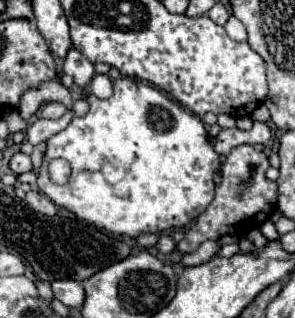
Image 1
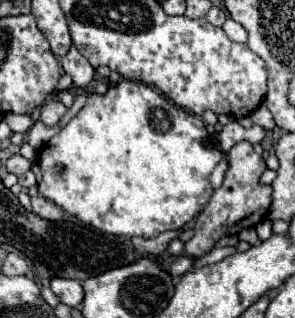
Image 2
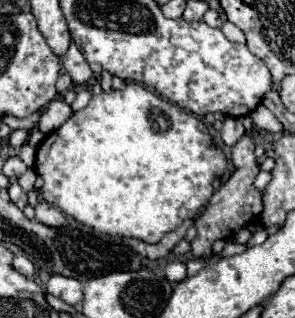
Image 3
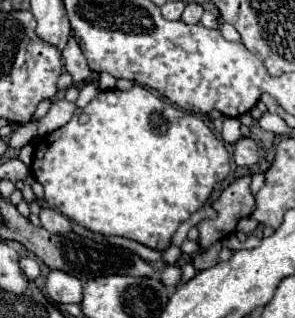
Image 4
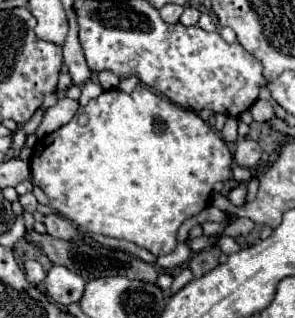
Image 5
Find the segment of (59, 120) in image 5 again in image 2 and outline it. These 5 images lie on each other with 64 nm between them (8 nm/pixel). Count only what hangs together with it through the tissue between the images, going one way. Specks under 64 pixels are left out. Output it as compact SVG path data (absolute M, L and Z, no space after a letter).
M48 100L48 102L42 106L40 120L42 120L44 124L52 126L52 124L56 124L56 122L58 122L58 120L64 116L64 112L66 112L64 104L60 104L58 100Z

